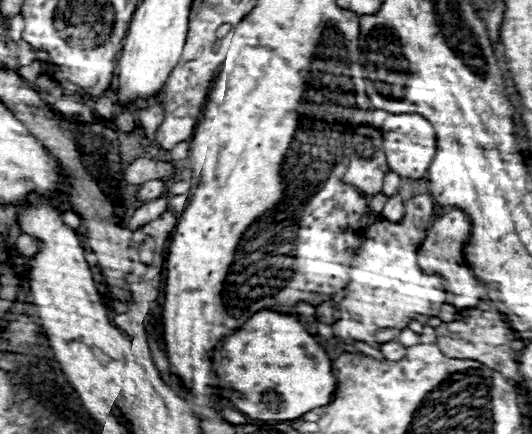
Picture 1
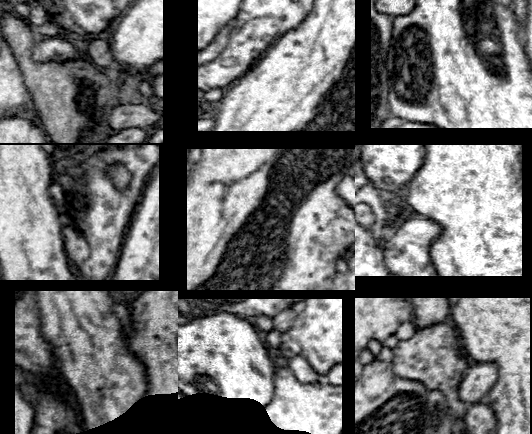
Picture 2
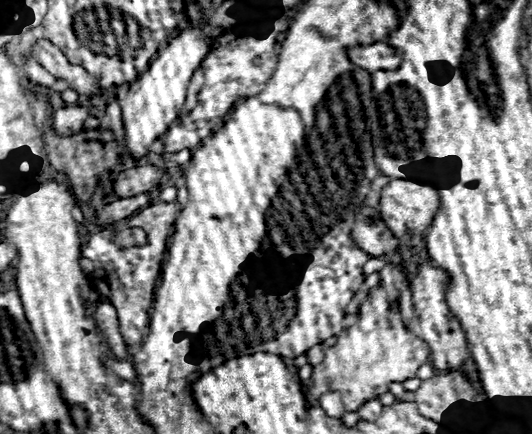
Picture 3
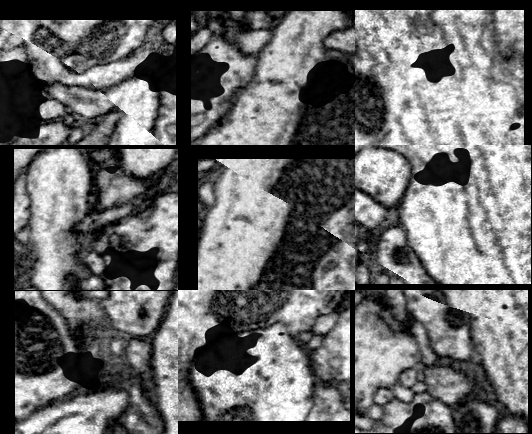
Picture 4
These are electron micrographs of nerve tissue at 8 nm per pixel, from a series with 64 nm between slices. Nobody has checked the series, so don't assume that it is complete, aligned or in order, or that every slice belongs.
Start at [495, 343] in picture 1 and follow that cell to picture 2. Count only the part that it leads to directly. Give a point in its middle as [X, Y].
[433, 354]

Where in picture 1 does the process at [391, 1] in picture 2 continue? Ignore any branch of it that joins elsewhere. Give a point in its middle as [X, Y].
[366, 0]

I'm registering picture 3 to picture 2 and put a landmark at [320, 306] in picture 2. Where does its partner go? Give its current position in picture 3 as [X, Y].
[350, 345]

